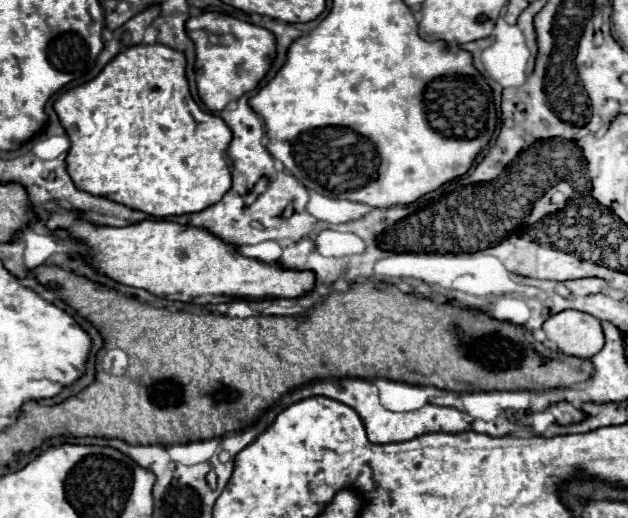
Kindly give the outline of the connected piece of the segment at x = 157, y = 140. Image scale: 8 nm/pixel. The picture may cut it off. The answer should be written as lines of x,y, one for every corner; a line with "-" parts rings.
163,44
131,46
119,52
99,76
63,92
53,108
71,142
65,158
67,172
83,192
107,196
153,218
167,218
201,212
217,204
231,188
225,150
232,140
232,132
220,117
207,114
195,104
185,78
183,52
175,52

